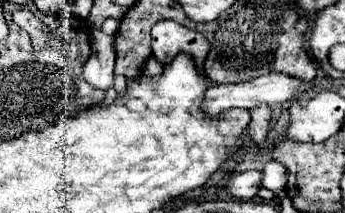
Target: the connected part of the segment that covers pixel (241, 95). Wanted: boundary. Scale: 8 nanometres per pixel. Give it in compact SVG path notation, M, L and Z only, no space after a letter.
M268 73L264 77L256 77L252 81L246 81L246 83L240 83L240 85L208 85L206 89L206 95L202 99L202 113L210 119L216 119L222 111L226 109L232 109L232 107L244 107L244 109L252 109L256 105L282 105L286 103L288 99L296 99L300 93L304 93L306 89L310 87L310 83L300 83L298 79L292 79L284 73Z

